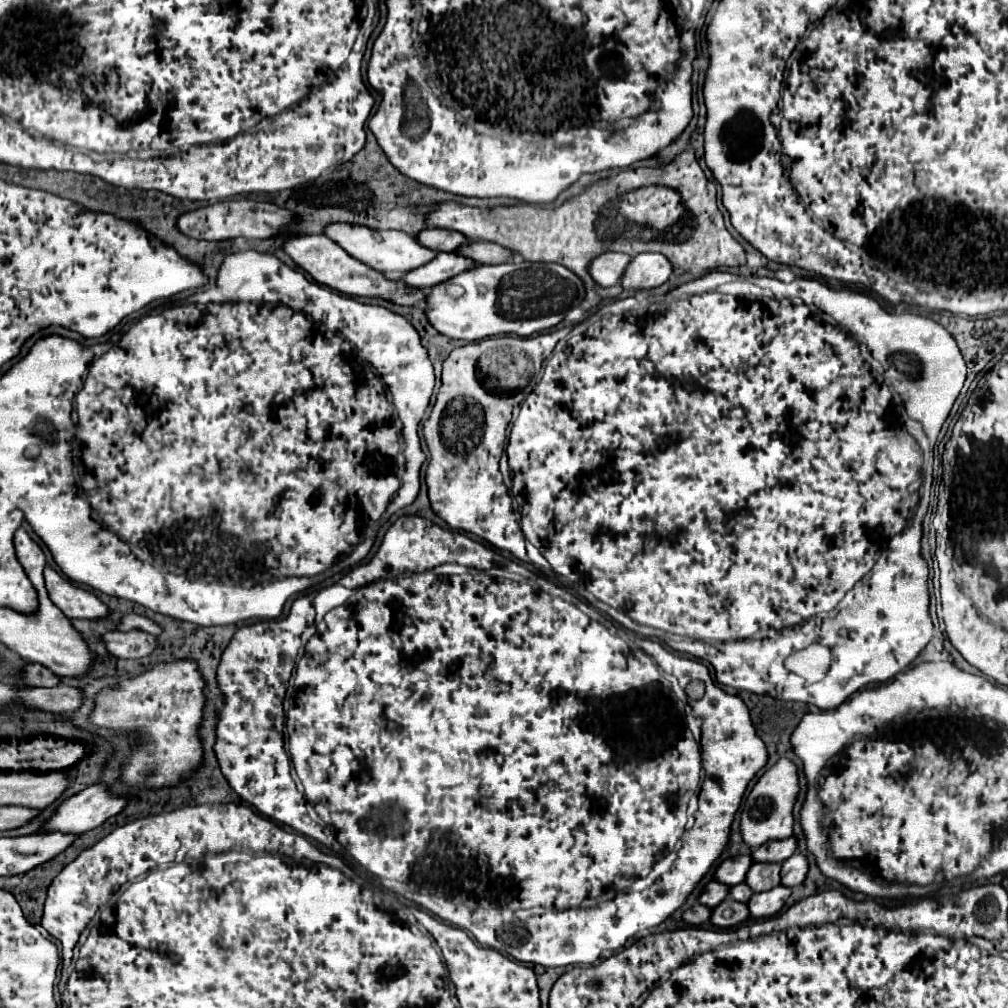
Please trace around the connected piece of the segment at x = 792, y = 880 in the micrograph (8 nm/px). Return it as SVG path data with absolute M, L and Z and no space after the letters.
M793 854L787 862L781 864L781 884L787 888L799 886L807 876L807 858L801 854Z

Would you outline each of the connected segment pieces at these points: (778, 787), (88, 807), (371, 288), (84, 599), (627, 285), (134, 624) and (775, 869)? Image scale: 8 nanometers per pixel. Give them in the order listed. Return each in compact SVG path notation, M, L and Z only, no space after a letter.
M781 758L757 780L741 812L741 836L751 850L769 840L781 840L793 834L793 804L797 790L797 768L787 758Z
M103 784L89 786L65 798L57 810L41 826L41 832L63 832L79 836L87 830L101 826L107 818L119 814L127 800L117 798Z
M297 234L285 238L283 246L285 254L291 256L291 260L307 270L319 284L325 284L337 292L351 294L351 296L365 296L365 298L385 298L393 300L395 304L401 306L413 306L421 300L425 300L423 290L407 290L401 282L391 282L385 274L379 274L377 270L365 266L363 262L359 264L355 258L351 258L339 244L331 242L325 234Z
M49 564L45 566L45 586L53 604L67 616L67 618L101 618L109 610L107 606L91 592L75 586L71 580L61 576Z
M637 254L627 264L621 286L623 290L649 290L661 286L671 276L671 262L663 254Z
M125 614L125 616L121 618L117 630L123 630L123 632L143 630L143 632L149 632L149 634L153 634L153 636L161 634L161 628L159 628L153 620L149 620L149 618L145 618L145 616L139 616L139 614Z
M753 864L745 874L745 882L753 892L765 892L779 886L779 864Z

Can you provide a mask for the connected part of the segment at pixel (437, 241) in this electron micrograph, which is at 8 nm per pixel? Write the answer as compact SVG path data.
M425 228L417 236L417 242L425 248L431 248L435 252L453 252L461 244L467 242L467 238L459 232L445 230L445 228Z

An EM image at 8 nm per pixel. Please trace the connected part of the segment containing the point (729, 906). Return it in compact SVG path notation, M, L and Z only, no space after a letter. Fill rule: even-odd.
M725 898L719 906L711 910L709 922L717 928L733 928L749 920L749 910L747 904L743 902L731 902L731 898Z

